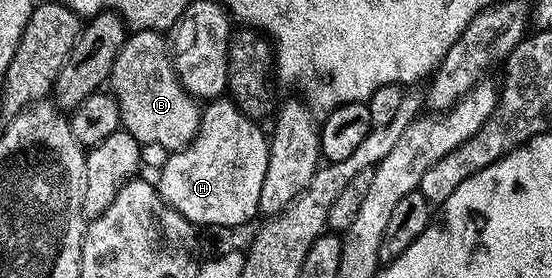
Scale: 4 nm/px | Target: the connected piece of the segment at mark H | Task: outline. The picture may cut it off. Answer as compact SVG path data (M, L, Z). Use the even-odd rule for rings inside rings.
M223 96L205 103L196 136L183 148L175 150L157 171L158 194L176 212L180 212L195 227L242 226L259 217L260 187L264 185L264 172L268 172L270 144L267 135L255 119L249 118L235 102Z

